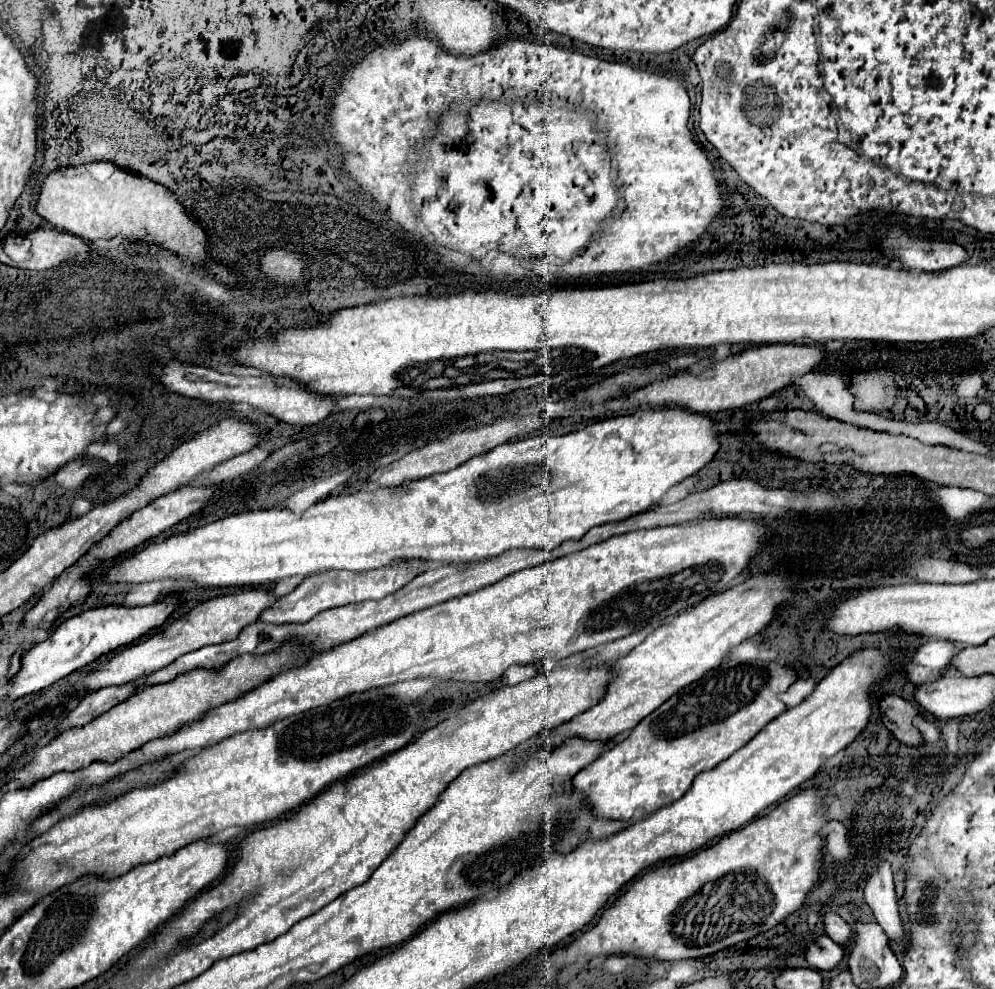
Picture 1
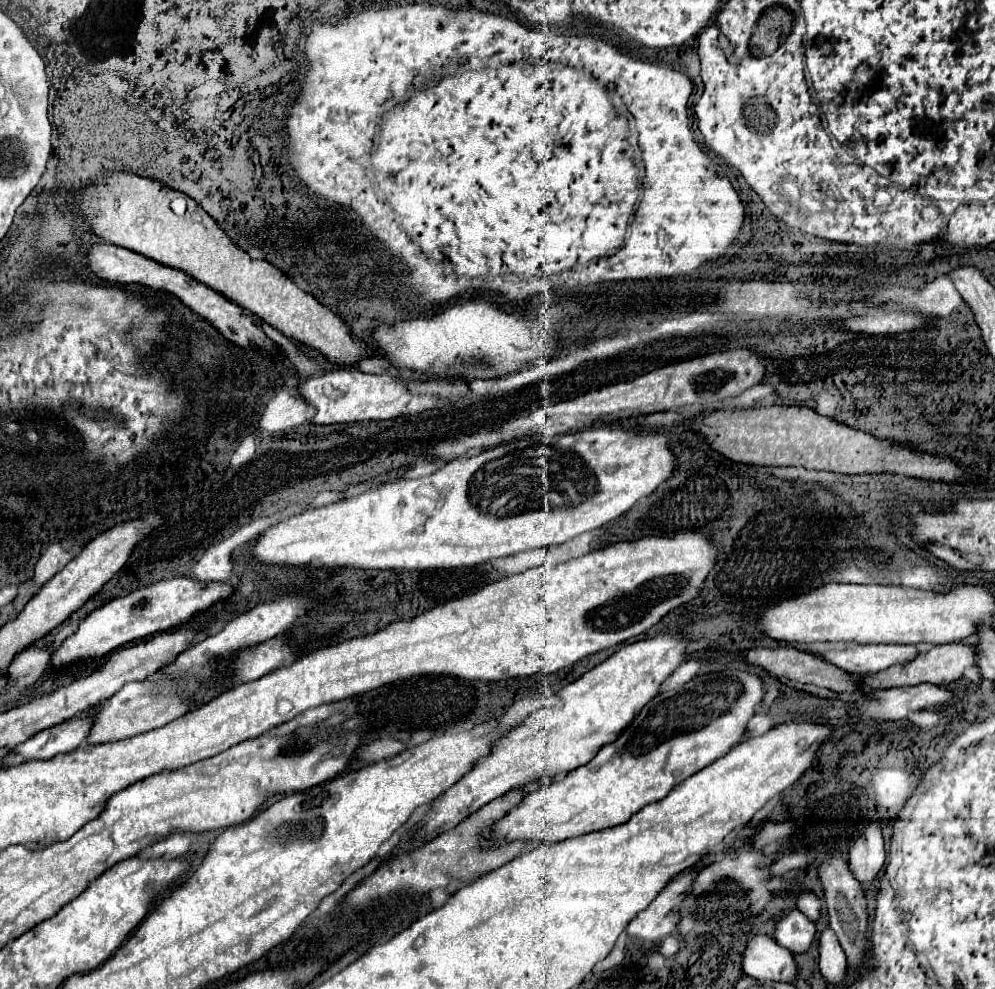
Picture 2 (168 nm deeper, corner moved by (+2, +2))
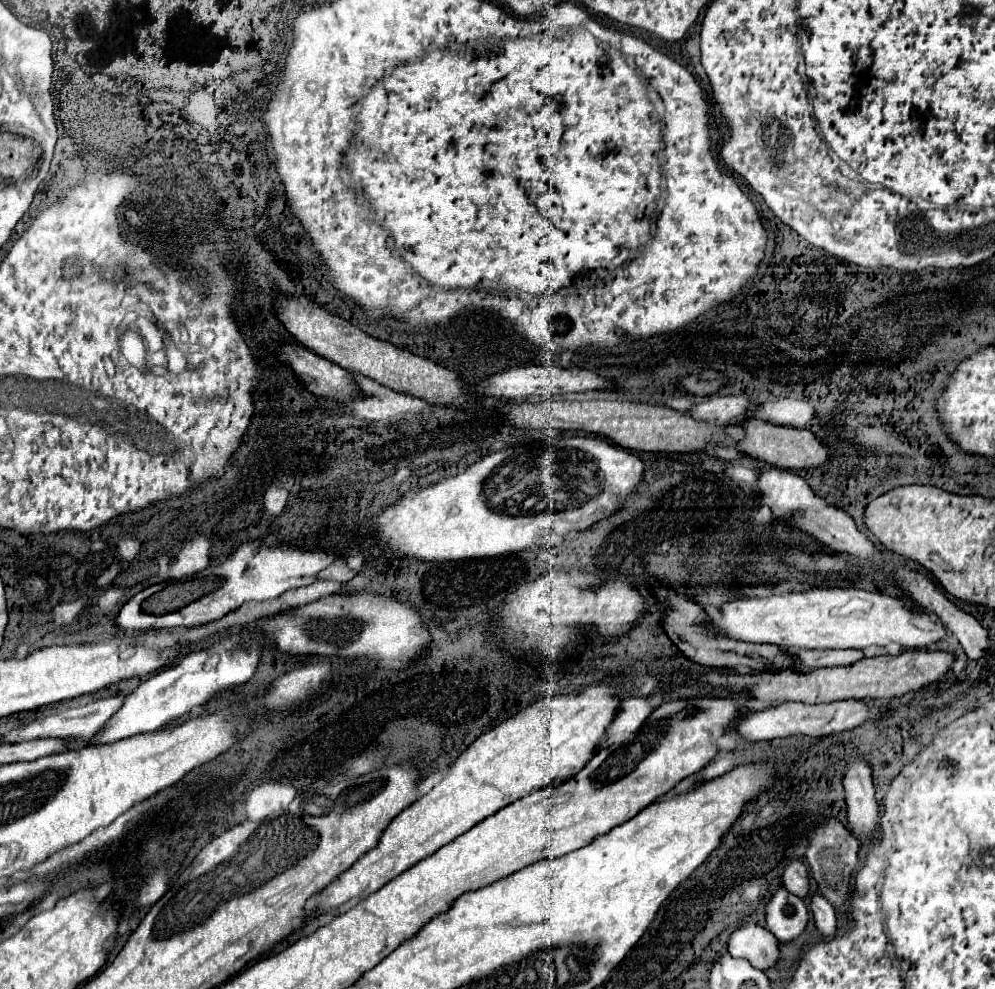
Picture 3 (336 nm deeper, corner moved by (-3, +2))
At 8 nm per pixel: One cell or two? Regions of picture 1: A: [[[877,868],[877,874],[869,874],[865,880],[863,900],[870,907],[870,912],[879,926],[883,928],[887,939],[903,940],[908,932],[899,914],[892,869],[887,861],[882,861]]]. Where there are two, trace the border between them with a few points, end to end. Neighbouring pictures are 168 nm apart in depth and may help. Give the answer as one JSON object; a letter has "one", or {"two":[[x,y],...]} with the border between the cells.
{"A":"one"}

